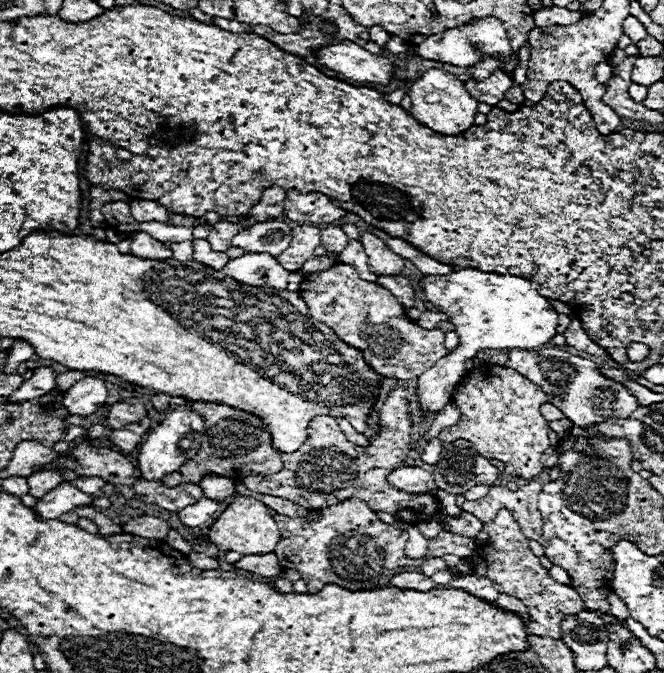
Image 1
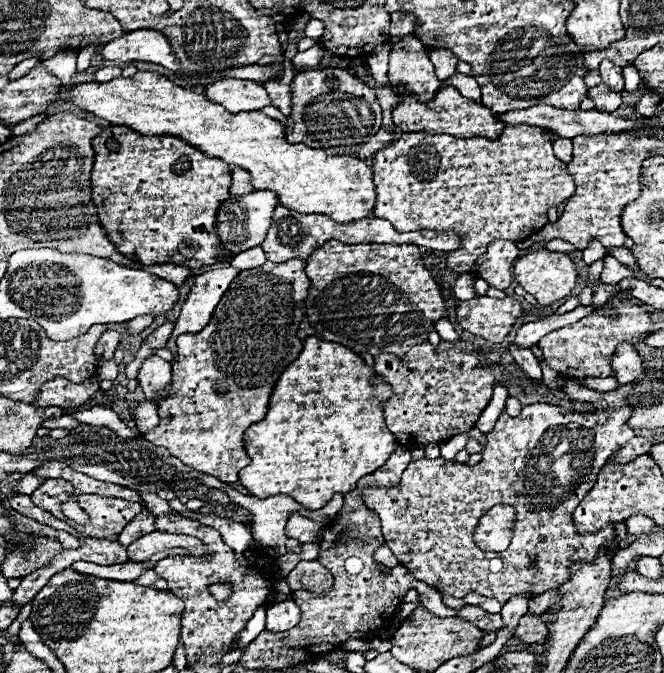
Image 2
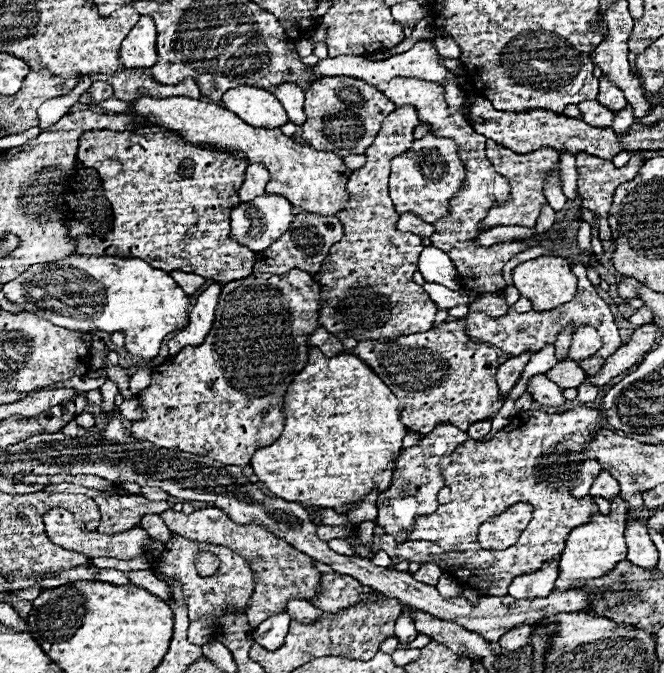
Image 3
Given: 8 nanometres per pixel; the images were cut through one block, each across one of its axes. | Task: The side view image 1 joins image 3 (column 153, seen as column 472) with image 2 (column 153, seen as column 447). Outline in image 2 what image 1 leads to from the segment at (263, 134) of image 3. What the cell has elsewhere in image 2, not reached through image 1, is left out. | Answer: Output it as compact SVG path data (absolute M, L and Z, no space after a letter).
M136 72L130 78L120 76L110 82L82 82L68 88L66 100L114 126L128 126L140 134L172 134L208 156L222 158L232 168L248 168L254 188L276 192L278 202L294 212L324 214L336 224L350 224L368 218L376 204L372 168L366 160L328 156L306 144L288 144L284 126L270 116L258 110L230 114L206 100L204 94L176 86L158 72Z

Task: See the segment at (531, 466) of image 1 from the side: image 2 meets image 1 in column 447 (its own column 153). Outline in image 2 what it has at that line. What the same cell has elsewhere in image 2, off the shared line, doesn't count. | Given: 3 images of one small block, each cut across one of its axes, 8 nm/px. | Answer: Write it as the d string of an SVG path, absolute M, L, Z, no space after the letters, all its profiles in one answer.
M292 258L284 264L266 262L264 266L244 270L230 284L228 292L216 306L210 324L196 334L180 334L176 338L178 358L172 364L174 394L168 400L160 400L158 414L160 424L142 434L144 440L166 448L172 456L180 458L186 466L206 472L220 482L236 482L238 472L250 464L244 452L242 434L252 422L262 420L268 408L268 396L282 372L302 350L302 340L296 338L298 324L304 316L304 298L310 280L304 272L304 260Z

